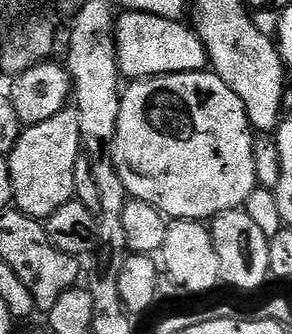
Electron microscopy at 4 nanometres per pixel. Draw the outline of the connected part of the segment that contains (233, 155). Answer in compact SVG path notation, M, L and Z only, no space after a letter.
M211 71L202 73L167 73L161 77L150 77L147 79L136 79L131 82L132 85L123 90L120 99L120 110L118 111L118 131L114 139L112 148L112 164L116 167L116 174L122 179L126 187L129 198L137 201L145 201L154 206L157 211L163 213L169 219L178 221L202 221L220 216L221 213L228 213L231 209L240 209L247 206L248 196L258 188L256 183L256 167L254 159L256 158L256 142L254 140L254 130L252 124L248 121L246 107L234 91L219 75Z

